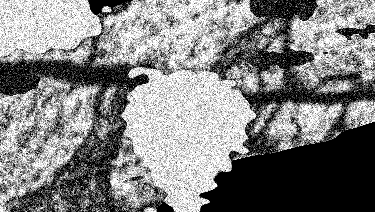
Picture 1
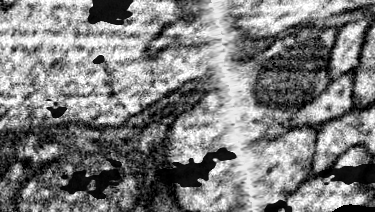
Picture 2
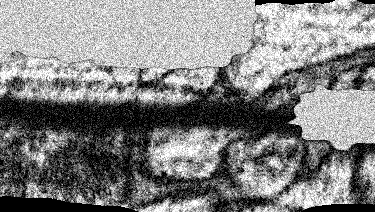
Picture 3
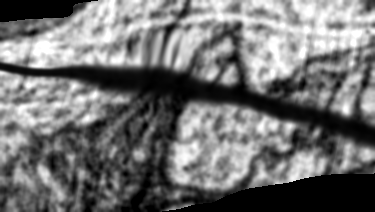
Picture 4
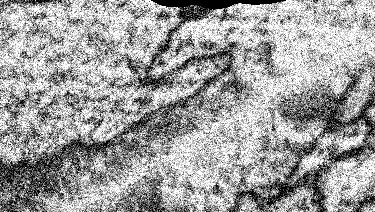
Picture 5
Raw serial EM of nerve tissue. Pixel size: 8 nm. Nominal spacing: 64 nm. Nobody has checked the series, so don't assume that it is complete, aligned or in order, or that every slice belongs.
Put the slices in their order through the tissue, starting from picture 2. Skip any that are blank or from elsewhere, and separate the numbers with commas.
2, 3, 5, 4, 1

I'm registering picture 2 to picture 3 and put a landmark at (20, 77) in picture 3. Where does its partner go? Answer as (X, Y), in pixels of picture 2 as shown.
(19, 67)

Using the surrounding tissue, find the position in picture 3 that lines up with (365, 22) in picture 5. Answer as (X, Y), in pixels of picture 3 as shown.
(341, 22)

